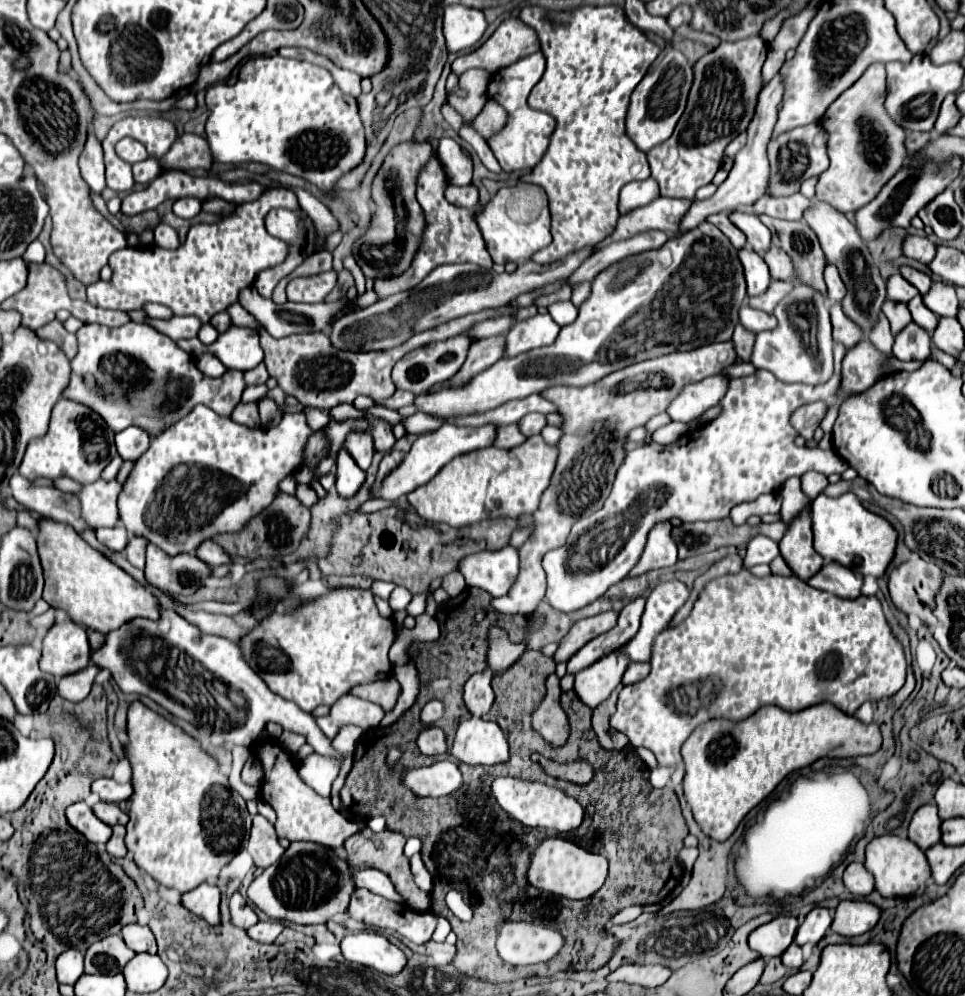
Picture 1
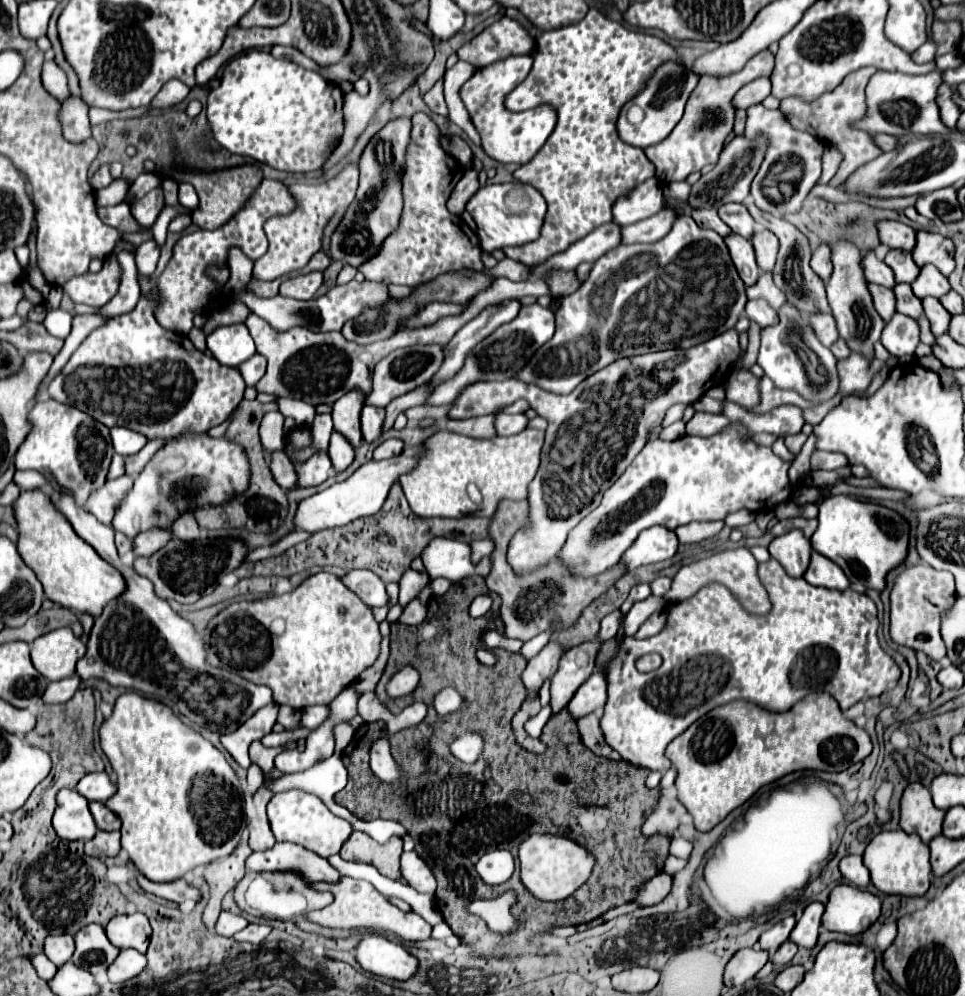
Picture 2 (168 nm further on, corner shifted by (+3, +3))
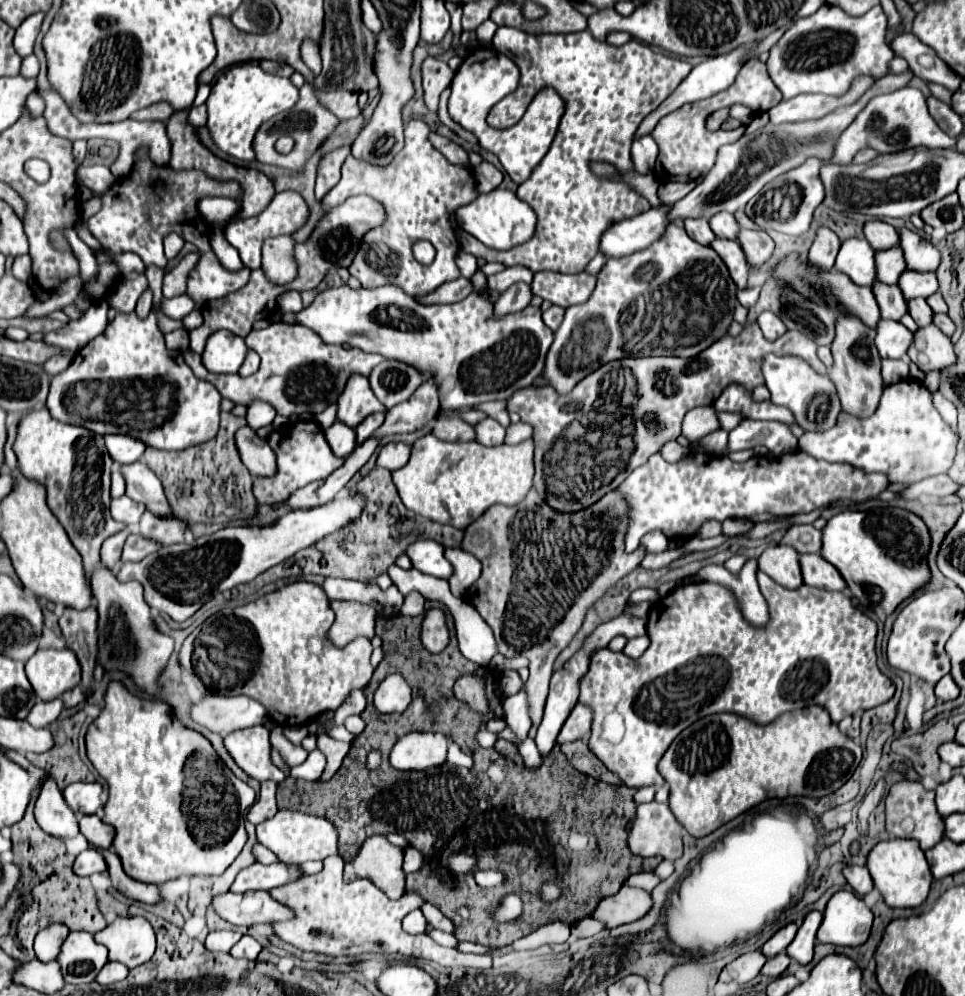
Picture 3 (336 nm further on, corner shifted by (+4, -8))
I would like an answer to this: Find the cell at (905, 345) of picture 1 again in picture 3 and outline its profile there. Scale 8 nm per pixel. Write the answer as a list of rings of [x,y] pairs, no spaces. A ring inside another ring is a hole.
[[[880,319],[878,325],[876,325],[874,343],[878,347],[880,357],[904,359],[906,357],[906,349],[910,347],[912,337],[914,337],[912,331],[908,331],[900,321]]]

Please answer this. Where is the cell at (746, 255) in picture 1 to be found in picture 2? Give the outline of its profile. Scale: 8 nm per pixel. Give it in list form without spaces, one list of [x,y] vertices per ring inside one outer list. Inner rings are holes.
[[[731,234],[729,238],[725,238],[729,252],[731,252],[731,260],[735,262],[735,268],[741,276],[741,280],[745,282],[745,286],[753,286],[759,278],[759,266],[755,260],[755,252],[753,252],[753,244],[745,238],[739,238],[737,234]]]

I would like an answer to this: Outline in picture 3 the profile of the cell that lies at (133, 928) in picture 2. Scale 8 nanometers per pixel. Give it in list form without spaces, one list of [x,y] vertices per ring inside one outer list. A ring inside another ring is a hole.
[[[118,917],[94,933],[94,939],[108,949],[110,961],[120,961],[128,969],[150,961],[156,949],[154,929],[144,917]]]

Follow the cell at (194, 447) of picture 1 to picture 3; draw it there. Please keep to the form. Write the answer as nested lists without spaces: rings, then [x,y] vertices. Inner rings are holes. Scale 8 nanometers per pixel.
[[[124,529],[124,531],[120,531],[120,533],[112,535],[112,537],[108,537],[108,539],[102,543],[100,561],[102,561],[102,565],[104,565],[106,569],[112,569],[114,563],[120,561],[120,553],[122,553],[122,545],[124,545],[126,537],[128,537],[128,529]]]

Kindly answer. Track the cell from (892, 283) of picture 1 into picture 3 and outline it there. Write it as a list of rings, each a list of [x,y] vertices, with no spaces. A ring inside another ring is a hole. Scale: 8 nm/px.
[[[844,239],[834,263],[834,269],[848,275],[856,285],[872,285],[876,281],[874,249],[866,239]]]

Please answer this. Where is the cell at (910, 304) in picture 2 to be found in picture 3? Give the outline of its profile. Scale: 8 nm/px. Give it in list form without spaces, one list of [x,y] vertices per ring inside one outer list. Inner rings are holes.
[[[874,281],[872,291],[874,291],[874,297],[876,297],[876,301],[878,301],[880,317],[882,317],[882,319],[900,321],[902,315],[908,313],[908,309],[906,309],[906,299],[902,297],[902,291],[898,289],[898,285],[886,285],[886,283]]]

